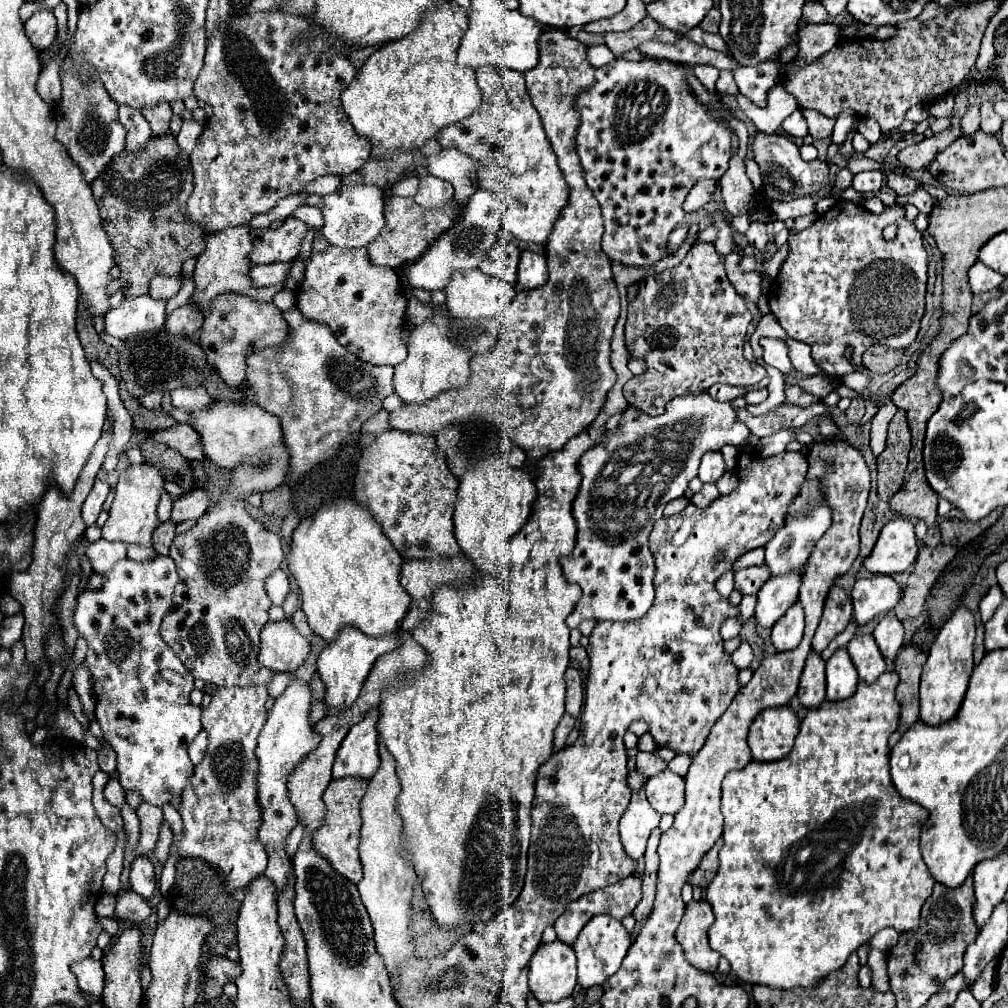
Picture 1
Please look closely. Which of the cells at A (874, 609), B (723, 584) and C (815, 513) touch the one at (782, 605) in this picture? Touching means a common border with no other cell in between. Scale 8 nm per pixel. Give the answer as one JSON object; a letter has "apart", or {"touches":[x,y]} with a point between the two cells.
{"A":"apart","B":"apart","C":{"touches":[787,571]}}

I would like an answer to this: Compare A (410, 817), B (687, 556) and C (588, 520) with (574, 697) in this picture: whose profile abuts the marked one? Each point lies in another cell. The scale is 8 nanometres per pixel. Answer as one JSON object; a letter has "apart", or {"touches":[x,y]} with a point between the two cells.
{"A":{"touches":[566,687]},"B":{"touches":[584,698]},"C":"apart"}

